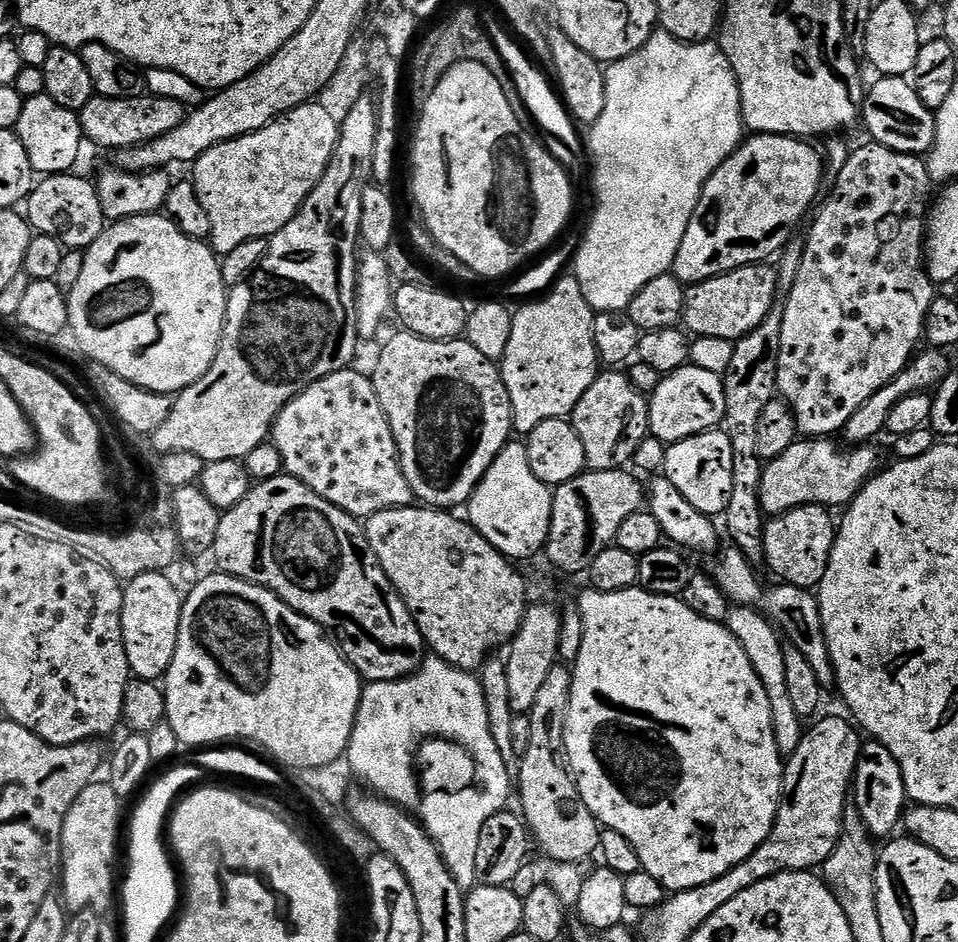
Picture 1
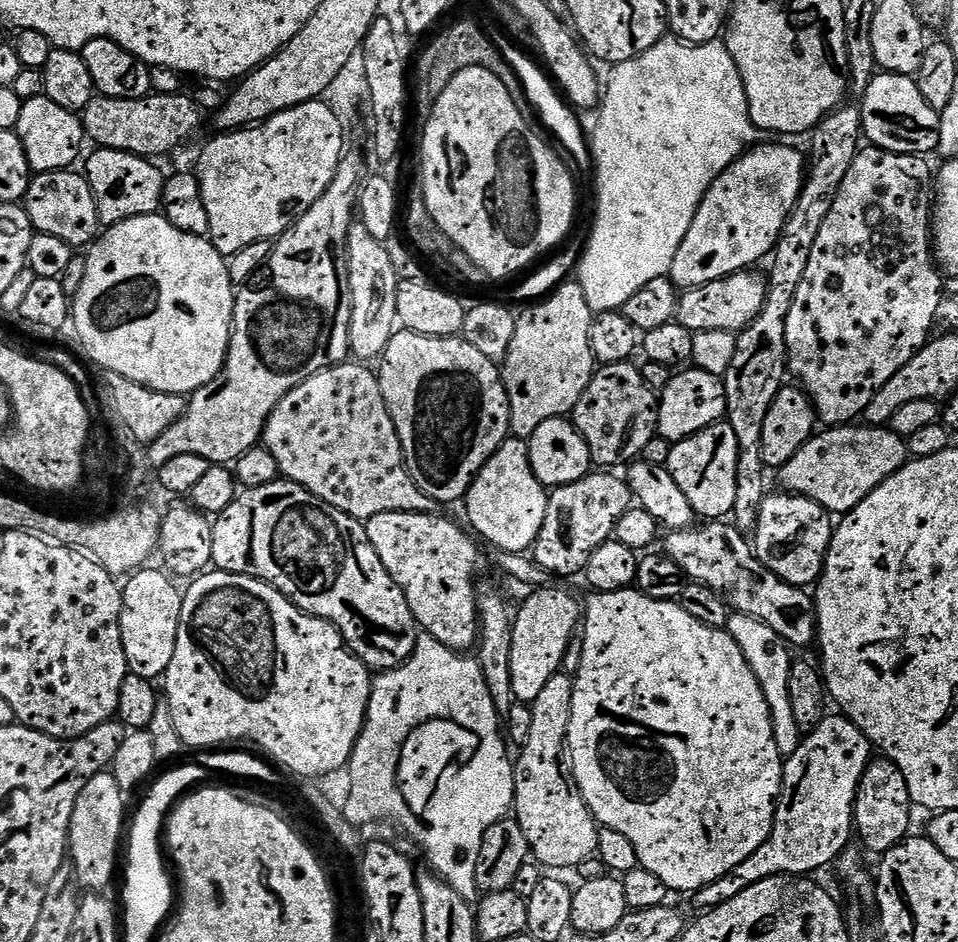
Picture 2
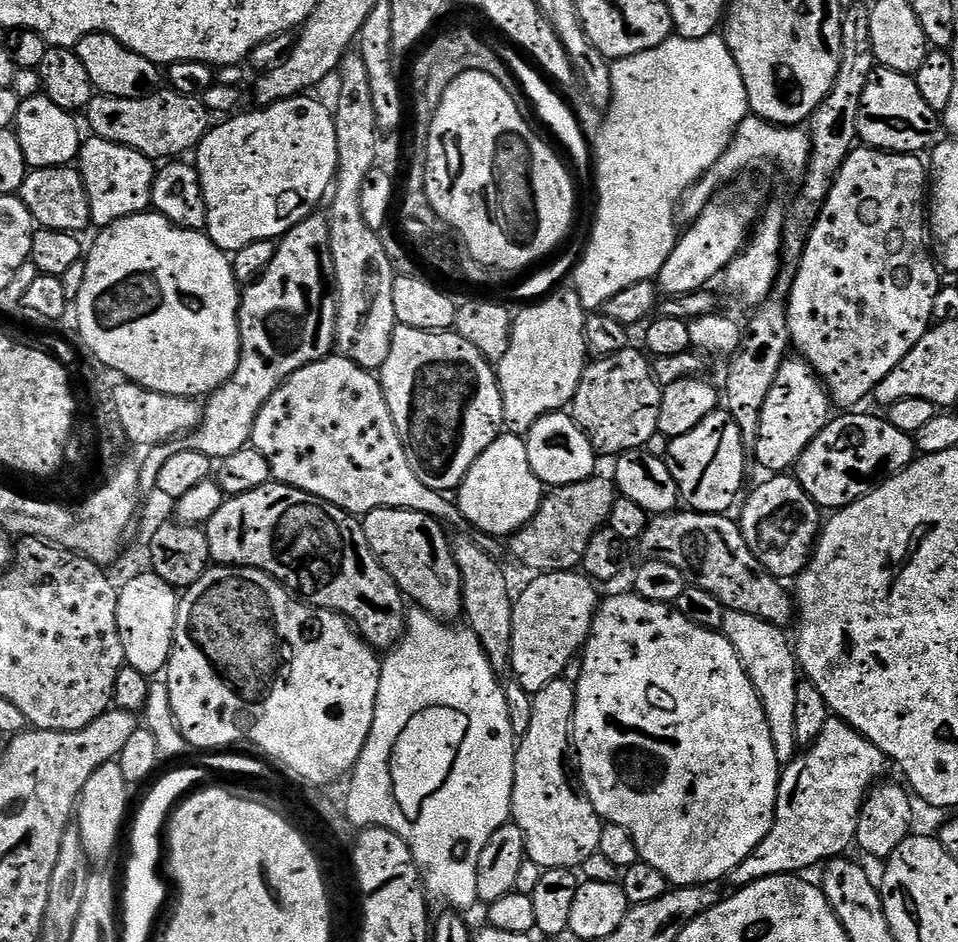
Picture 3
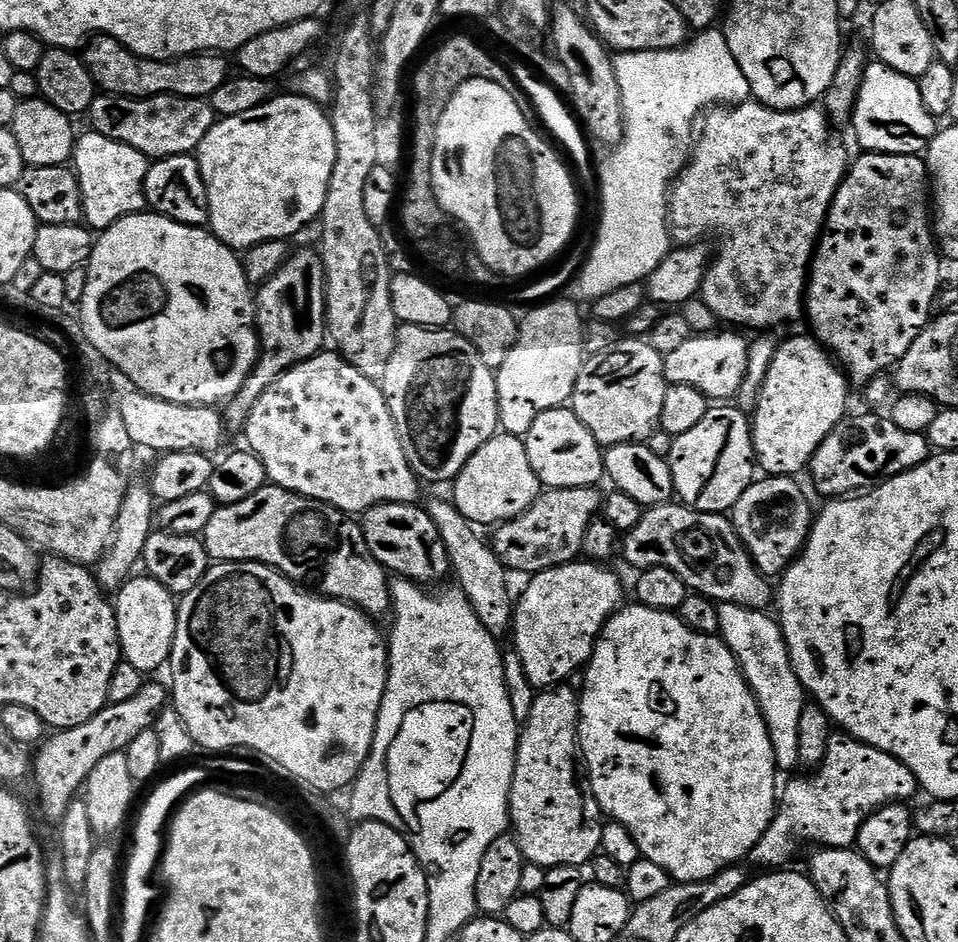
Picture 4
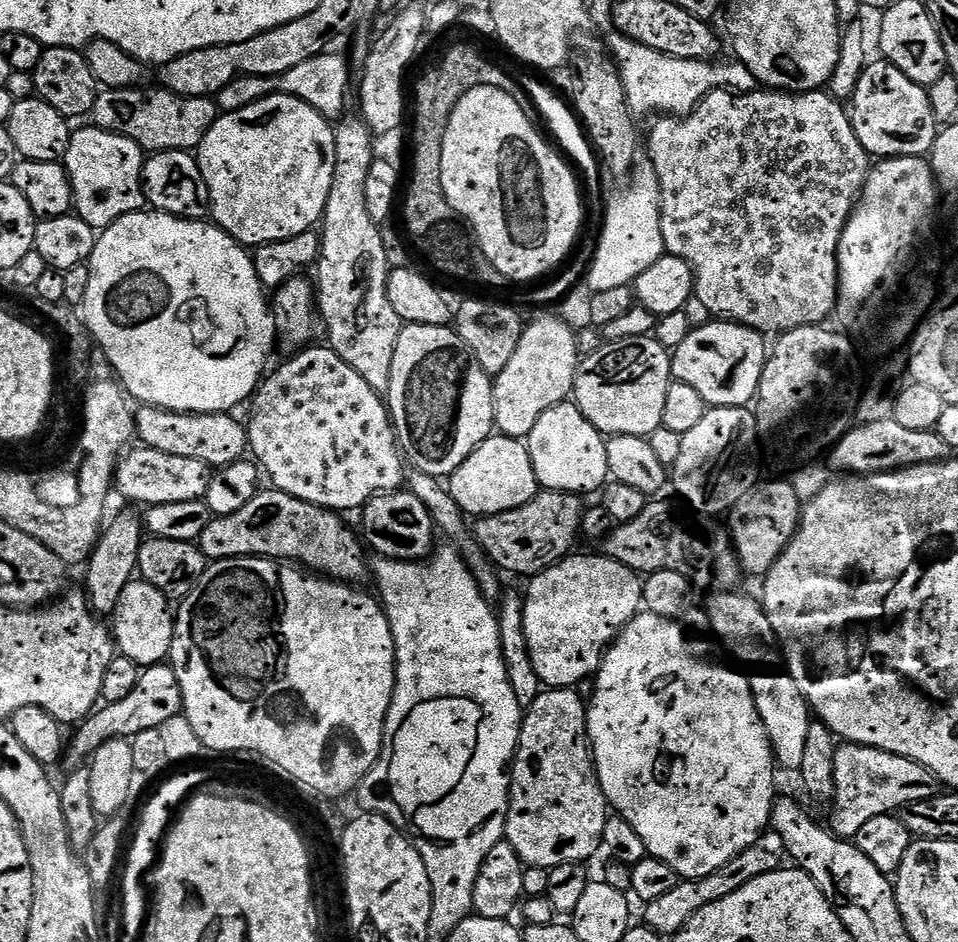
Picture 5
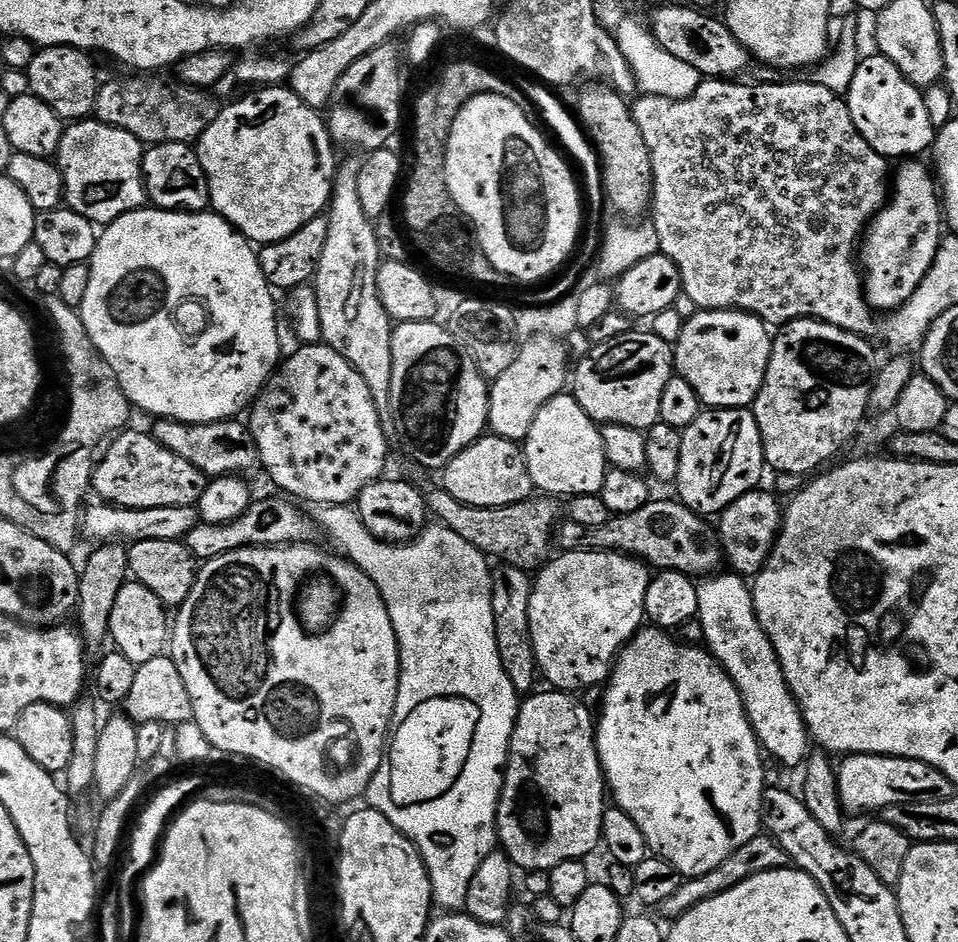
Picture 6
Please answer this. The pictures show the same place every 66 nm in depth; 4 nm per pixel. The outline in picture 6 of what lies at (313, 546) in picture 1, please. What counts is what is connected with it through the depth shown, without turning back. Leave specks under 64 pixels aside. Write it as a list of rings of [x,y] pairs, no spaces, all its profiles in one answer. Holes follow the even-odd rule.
[[[257,499],[234,522],[225,524],[205,524],[201,522],[197,528],[190,530],[186,537],[188,549],[197,561],[212,560],[215,556],[221,556],[232,552],[235,548],[247,548],[255,546],[258,548],[274,548],[277,544],[302,544],[311,541],[312,535],[318,532],[317,525],[311,519],[308,520],[295,508],[295,503],[284,500],[260,500]]]

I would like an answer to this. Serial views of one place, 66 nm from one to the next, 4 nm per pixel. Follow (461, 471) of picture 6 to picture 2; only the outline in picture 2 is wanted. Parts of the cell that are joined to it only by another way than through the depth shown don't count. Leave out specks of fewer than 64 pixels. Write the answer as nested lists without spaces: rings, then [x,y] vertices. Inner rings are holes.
[[[509,438],[484,463],[468,488],[466,505],[471,531],[485,545],[493,544],[493,549],[501,552],[528,552],[535,545],[542,522],[546,522],[549,495],[549,489],[538,482],[530,466],[527,443],[520,438]]]

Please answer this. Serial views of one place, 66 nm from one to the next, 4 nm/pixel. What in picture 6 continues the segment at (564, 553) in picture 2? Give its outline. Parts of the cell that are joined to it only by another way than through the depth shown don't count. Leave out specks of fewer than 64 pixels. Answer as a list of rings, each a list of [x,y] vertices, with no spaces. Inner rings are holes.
[[[436,486],[429,492],[425,491],[423,498],[429,513],[439,523],[454,530],[454,534],[458,534],[461,538],[466,538],[470,546],[474,546],[493,561],[525,570],[539,570],[548,563],[550,559],[548,551],[553,551],[554,548],[554,529],[562,516],[561,505],[559,508],[556,505],[559,503],[555,499],[529,498],[517,504],[497,508],[466,506],[458,502],[454,494],[450,494],[442,486]]]

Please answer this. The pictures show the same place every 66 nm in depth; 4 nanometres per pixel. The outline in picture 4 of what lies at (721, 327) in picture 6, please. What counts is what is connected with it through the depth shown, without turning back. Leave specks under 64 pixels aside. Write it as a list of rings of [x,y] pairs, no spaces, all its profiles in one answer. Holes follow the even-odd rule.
[[[717,330],[703,334],[693,334],[690,342],[686,342],[679,350],[672,351],[664,358],[664,378],[669,385],[694,386],[703,396],[712,402],[728,402],[739,397],[742,378],[746,378],[746,362],[748,361],[747,339],[735,336],[735,331]]]

